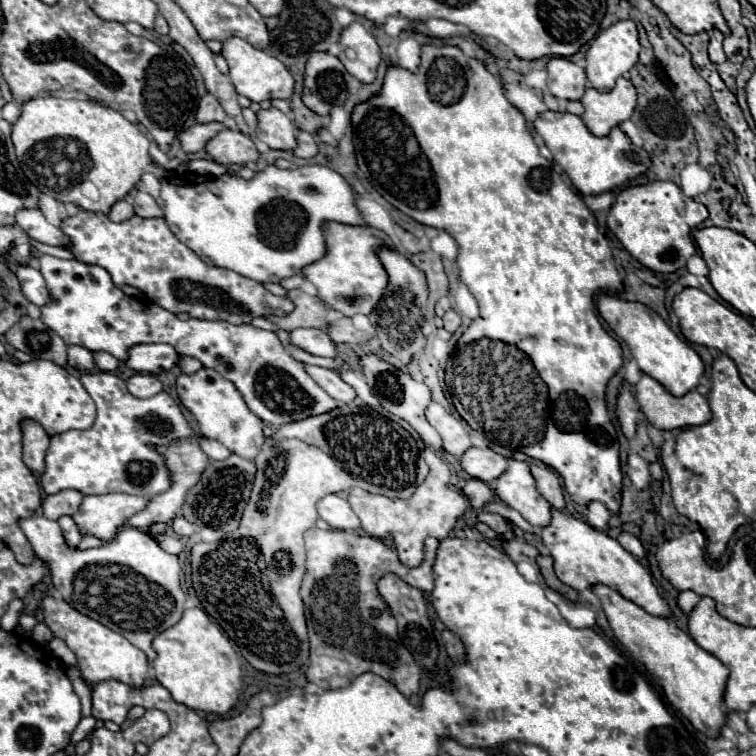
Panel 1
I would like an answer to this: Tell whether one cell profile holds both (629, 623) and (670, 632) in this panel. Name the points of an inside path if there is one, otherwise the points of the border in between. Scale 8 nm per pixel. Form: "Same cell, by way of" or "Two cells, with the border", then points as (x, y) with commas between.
Same cell, by way of (649, 632)

